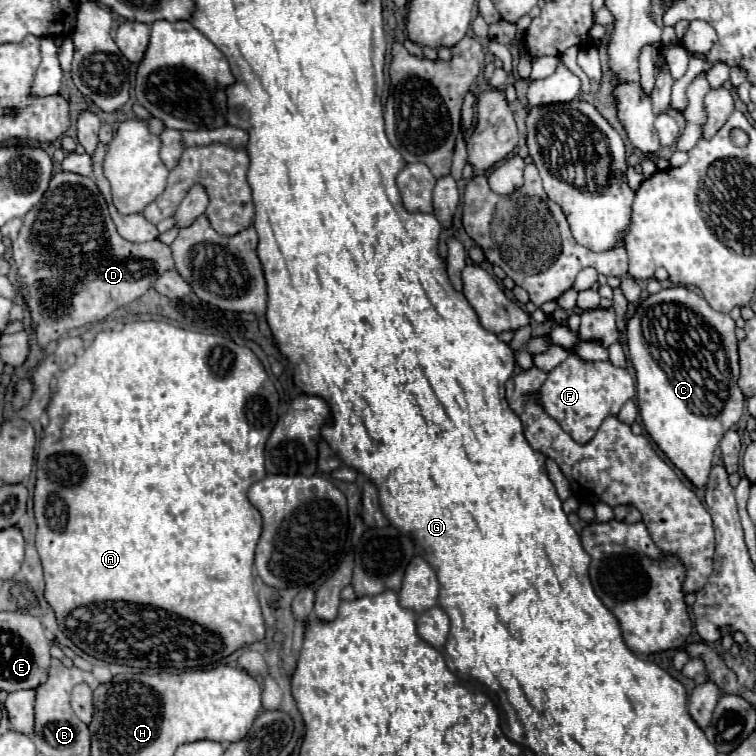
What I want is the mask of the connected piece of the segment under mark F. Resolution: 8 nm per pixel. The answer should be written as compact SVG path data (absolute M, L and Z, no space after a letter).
M574 355L562 361L548 373L548 379L542 385L540 405L546 413L556 419L566 433L572 435L576 443L588 443L600 423L608 415L618 415L622 405L634 397L634 379L626 369L614 367L610 361L602 363L588 363Z

